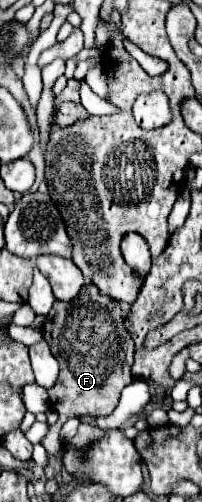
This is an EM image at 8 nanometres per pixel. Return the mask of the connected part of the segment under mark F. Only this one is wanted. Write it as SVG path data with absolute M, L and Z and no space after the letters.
M93 282L85 284L75 300L57 300L53 304L43 324L43 336L49 342L61 370L57 382L47 390L51 408L59 414L59 420L49 426L49 432L41 444L49 456L61 456L63 442L59 434L69 418L79 418L85 414L107 416L117 408L121 390L133 382L131 366L135 344L125 328L121 304L107 294L101 294Z

